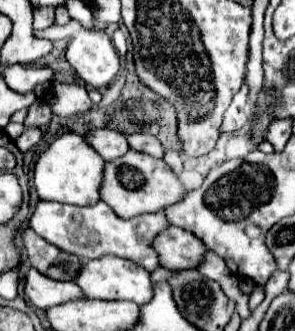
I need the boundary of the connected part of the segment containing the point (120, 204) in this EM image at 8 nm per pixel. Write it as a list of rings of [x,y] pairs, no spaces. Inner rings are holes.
[[[131,150],[129,154],[105,164],[105,188],[101,188],[101,200],[107,202],[117,216],[133,218],[147,212],[165,210],[187,194],[179,176],[159,158]]]

